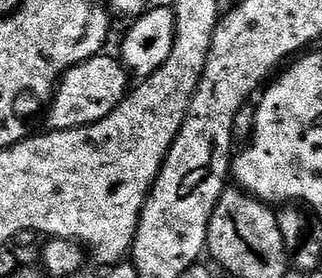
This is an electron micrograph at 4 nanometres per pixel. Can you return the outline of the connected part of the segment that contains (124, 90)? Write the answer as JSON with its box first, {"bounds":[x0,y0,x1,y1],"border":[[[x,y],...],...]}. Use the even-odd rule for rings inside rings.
{"bounds":[48,56,130,131],"border":[[[97,56],[77,66],[67,67],[63,71],[64,79],[48,106],[49,131],[73,130],[75,126],[88,126],[91,122],[102,120],[118,108],[118,104],[130,93],[130,75],[115,57]]]}

